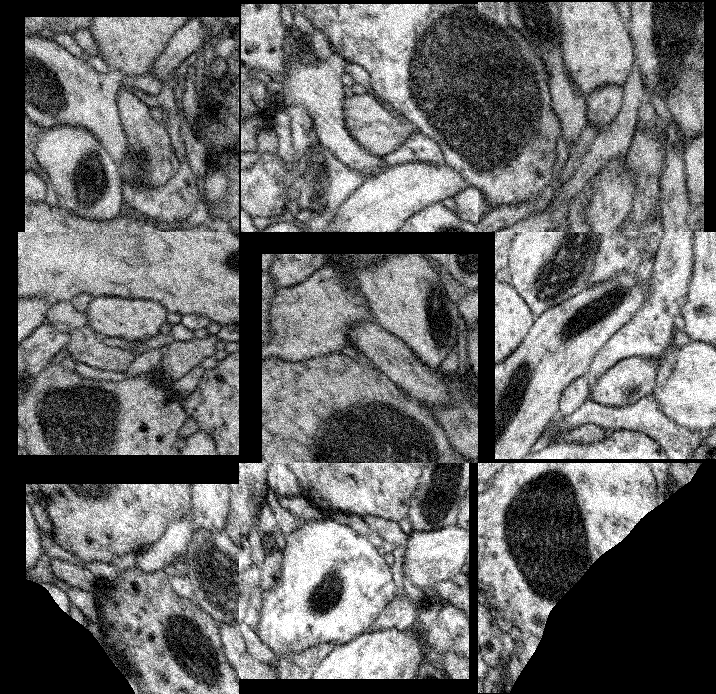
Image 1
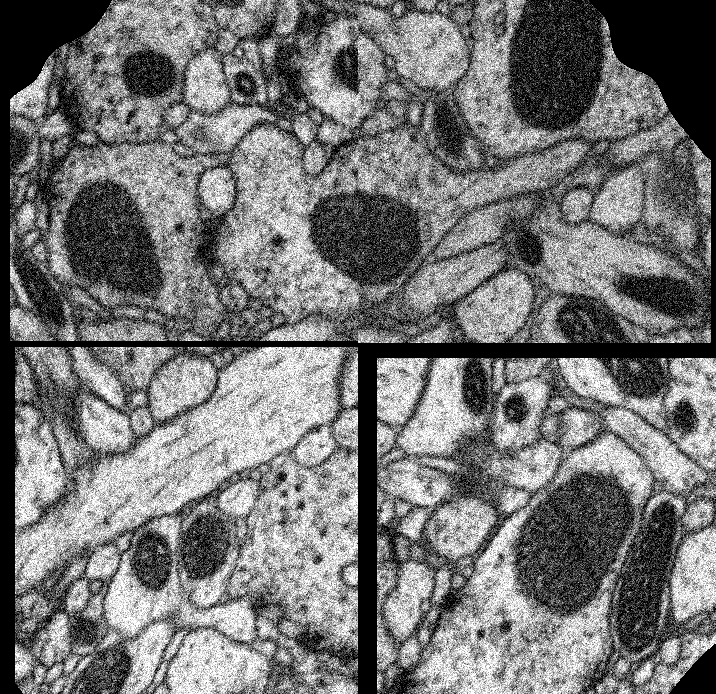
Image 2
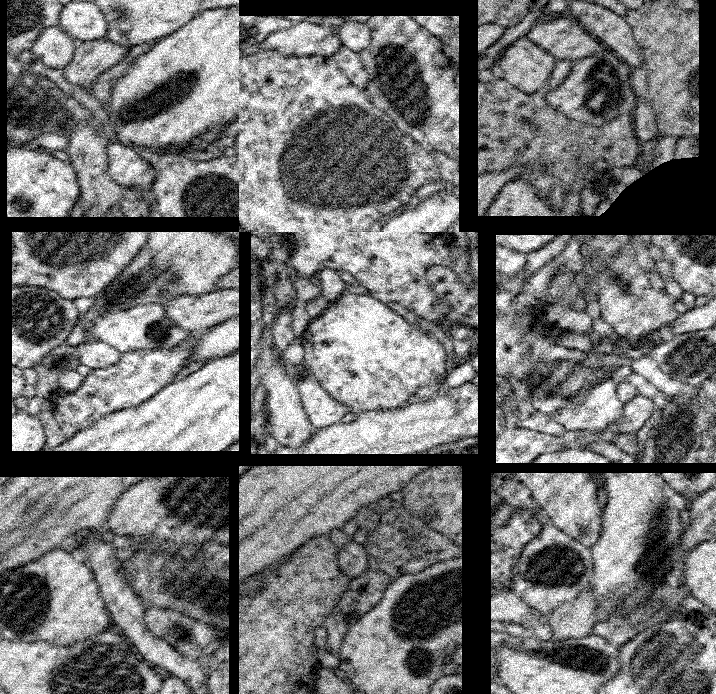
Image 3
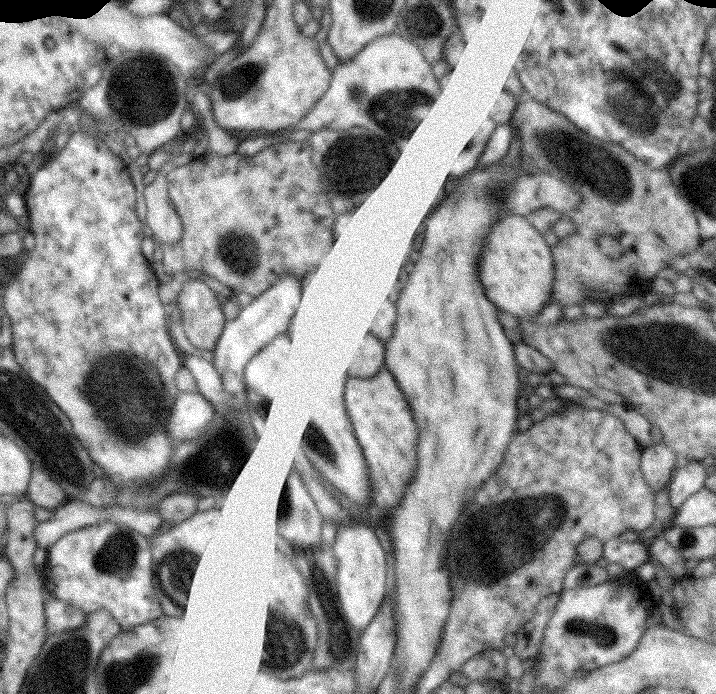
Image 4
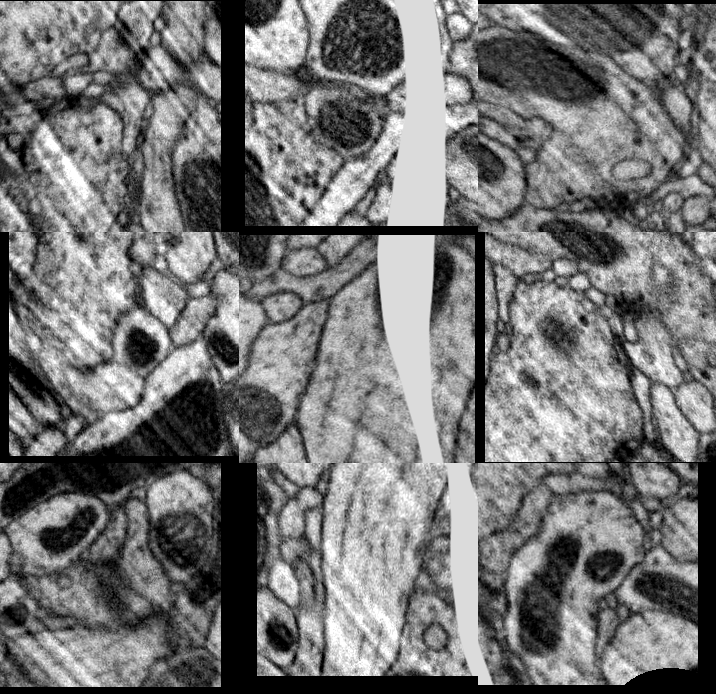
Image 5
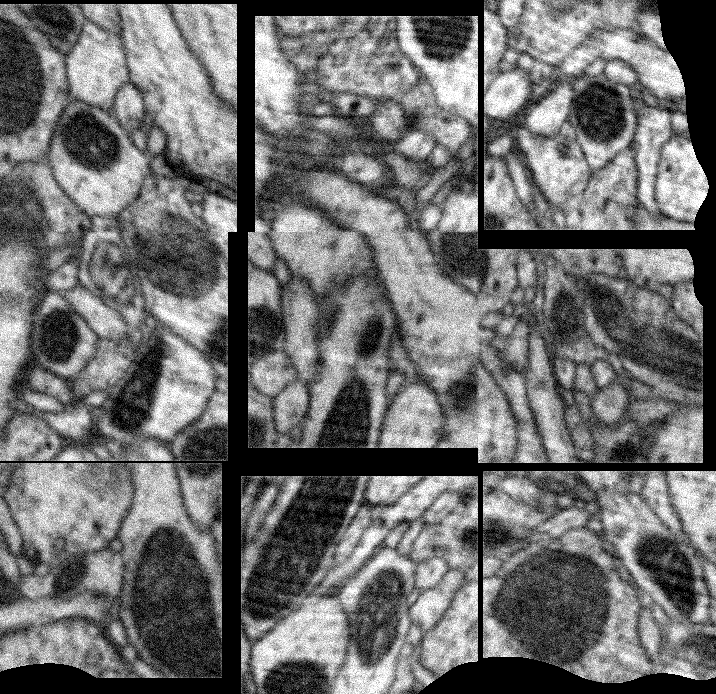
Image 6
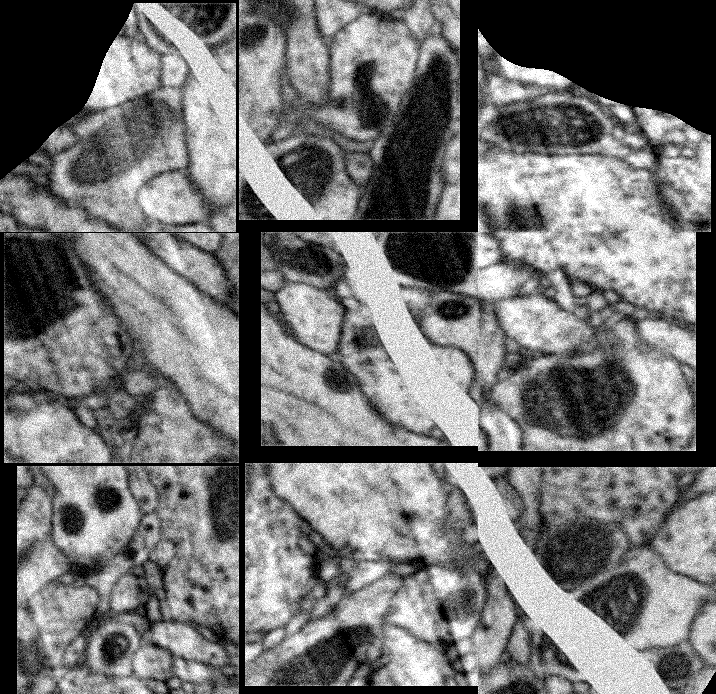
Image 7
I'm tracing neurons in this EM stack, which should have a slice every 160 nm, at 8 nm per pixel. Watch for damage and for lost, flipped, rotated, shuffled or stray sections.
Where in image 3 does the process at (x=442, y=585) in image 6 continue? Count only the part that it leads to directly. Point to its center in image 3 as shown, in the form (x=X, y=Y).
(x=305, y=39)

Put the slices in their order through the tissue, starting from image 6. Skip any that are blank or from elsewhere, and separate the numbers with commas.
6, 3, 5, 7, 4, 2, 1

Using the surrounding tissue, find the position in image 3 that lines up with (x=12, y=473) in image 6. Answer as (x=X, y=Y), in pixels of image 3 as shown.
(x=390, y=305)

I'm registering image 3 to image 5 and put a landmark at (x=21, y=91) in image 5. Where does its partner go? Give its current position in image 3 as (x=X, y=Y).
(x=273, y=298)

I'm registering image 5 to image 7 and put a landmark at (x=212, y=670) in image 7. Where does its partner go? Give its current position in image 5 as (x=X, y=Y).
(x=648, y=353)

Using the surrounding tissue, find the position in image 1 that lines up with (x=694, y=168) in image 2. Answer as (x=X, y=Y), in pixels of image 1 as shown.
(x=682, y=381)

